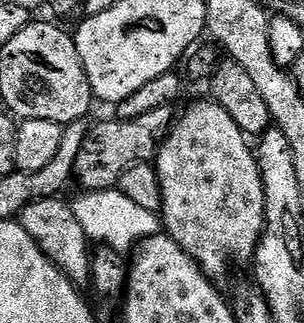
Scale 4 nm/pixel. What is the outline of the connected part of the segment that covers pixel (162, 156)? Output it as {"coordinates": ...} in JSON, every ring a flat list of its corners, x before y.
{"coordinates":[[205,98,198,104,193,104,185,113,178,115,173,121,173,127,169,130,169,135,165,137,165,141,161,143,161,148,157,152,155,161,157,169,157,177,159,178,159,186,163,190,163,202,161,203,160,217,163,225,164,235,170,236,171,239,179,246,183,246,183,250,197,264,200,264,206,276,214,282,221,282,221,279,229,272,229,263,232,260,252,261,253,253,257,251,257,243,261,240,261,234,265,230,265,203,263,202,263,178,259,174,259,166,254,149,251,147,250,141,245,133,239,130,239,126,235,126,235,121,231,119,231,114,227,114,227,110,223,110,223,106,214,104,212,99]]}

